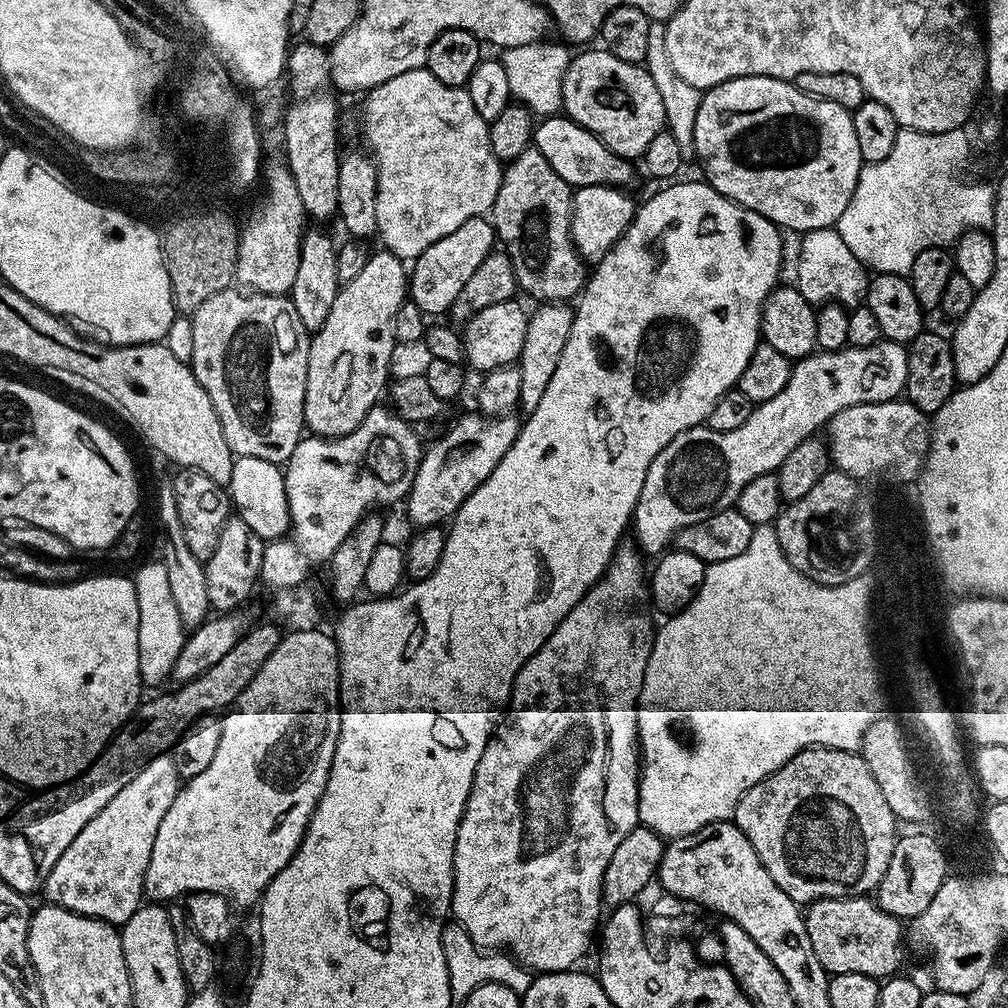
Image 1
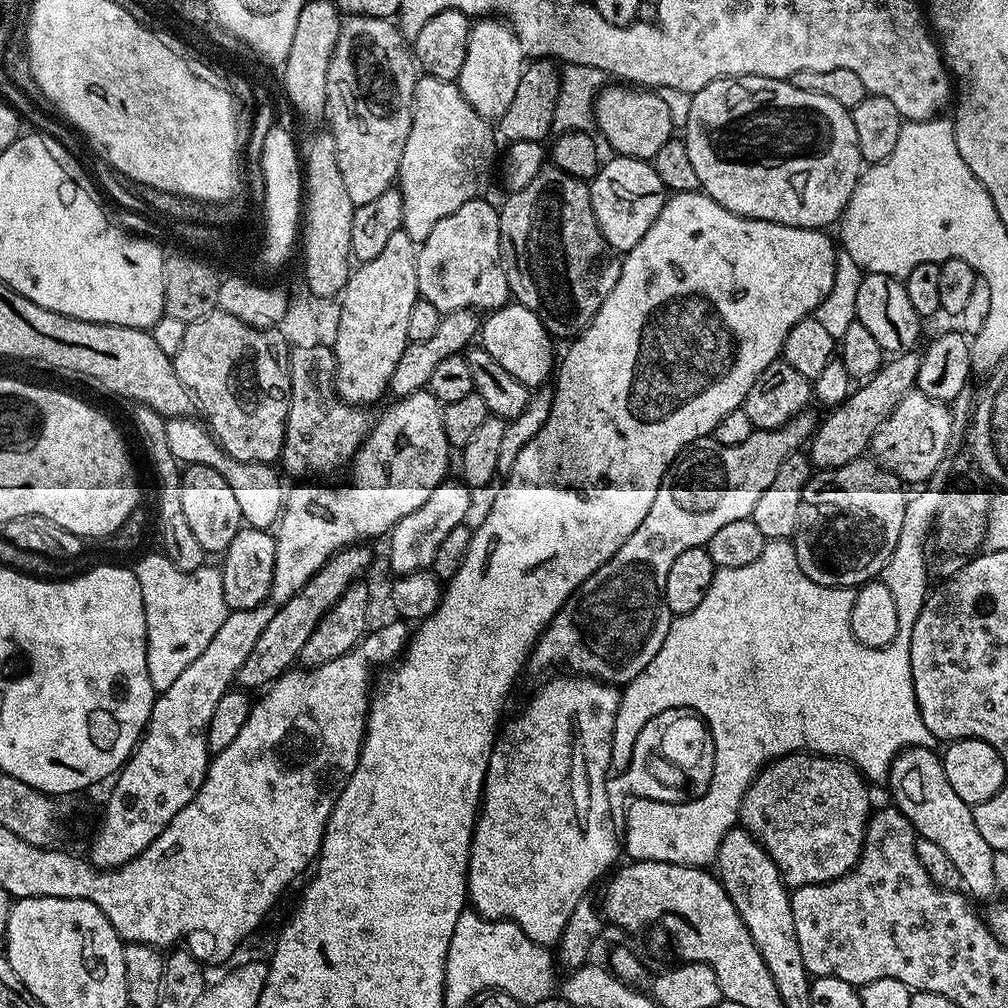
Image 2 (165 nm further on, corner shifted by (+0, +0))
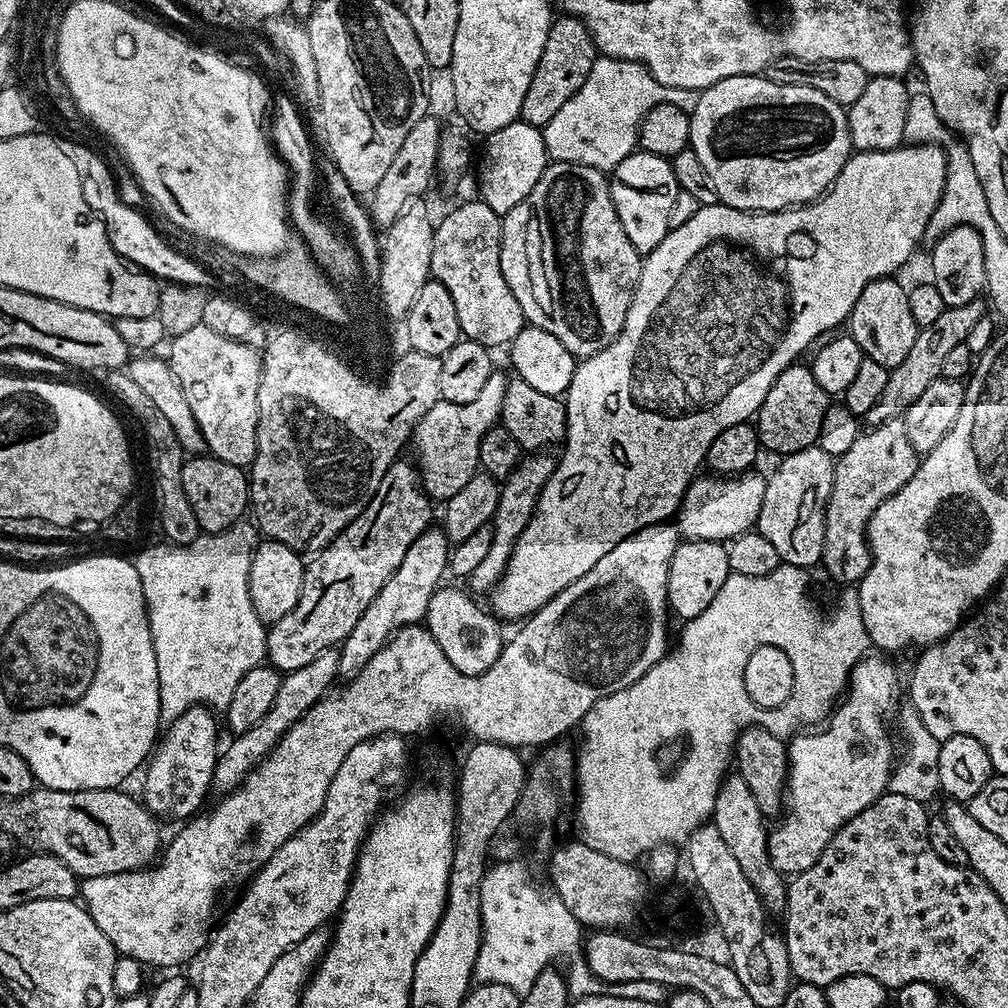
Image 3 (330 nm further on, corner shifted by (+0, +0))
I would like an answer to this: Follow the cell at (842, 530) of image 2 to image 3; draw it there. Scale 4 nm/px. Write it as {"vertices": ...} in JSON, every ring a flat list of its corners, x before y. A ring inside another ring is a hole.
{"vertices":[[900,418,869,427,856,439,854,446,835,461,834,482,824,511,822,568,838,583,844,584,840,586,859,585,861,578,870,570,872,552,867,538,870,518,874,510,886,502,886,498,898,494,898,490,914,478,917,467,918,453]]}

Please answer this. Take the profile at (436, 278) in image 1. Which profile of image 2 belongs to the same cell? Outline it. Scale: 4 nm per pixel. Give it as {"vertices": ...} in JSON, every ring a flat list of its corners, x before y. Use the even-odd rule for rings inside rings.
{"vertices":[[477,198,466,202,466,206,458,206,454,214,446,214,446,218,430,230,428,237,419,241,416,250,416,290,419,299,430,302,430,306,442,314,463,308,491,310,509,303,508,275,504,273,504,257,500,255,500,214,497,205,483,199]]}

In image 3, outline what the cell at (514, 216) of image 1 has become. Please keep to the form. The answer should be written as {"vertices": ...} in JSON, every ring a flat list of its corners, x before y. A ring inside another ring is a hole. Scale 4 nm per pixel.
{"vertices":[[561,160,549,163,530,194,502,216,500,225,502,274,522,306,525,321,554,334,577,358,592,356,618,338,640,277,642,254,630,246,626,230,618,222,608,182,605,173,590,166]]}

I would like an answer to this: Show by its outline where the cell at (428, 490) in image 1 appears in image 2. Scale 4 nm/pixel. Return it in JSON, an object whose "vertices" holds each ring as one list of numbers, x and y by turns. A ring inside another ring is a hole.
{"vertices":[[445,482,436,487,434,494,414,510,414,514,406,514,406,518,392,527,387,537,386,545,389,548,389,566,396,574,416,572,420,569,431,569,434,562,434,554,438,552,438,546,442,546,442,538,454,530,454,526,465,523,469,518,468,507,472,504,473,493,467,484,457,482]]}

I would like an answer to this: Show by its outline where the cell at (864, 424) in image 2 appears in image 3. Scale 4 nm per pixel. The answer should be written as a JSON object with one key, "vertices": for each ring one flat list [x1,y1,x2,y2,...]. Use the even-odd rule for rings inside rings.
{"vertices":[[977,298,962,306,953,308,946,306,937,320,917,331,914,346,910,346,906,358,902,358,902,362,898,362,898,366,889,371,886,390,882,390,882,398,878,398,878,402,869,410,866,417,869,425,884,424,888,420,903,417,908,408,914,406,914,402,918,402,922,394,926,394,926,386,941,379,940,371,948,353,954,351,954,346,967,341,971,327,978,322,978,318,986,314,986,304,984,308,983,303,985,304,983,299]]}

